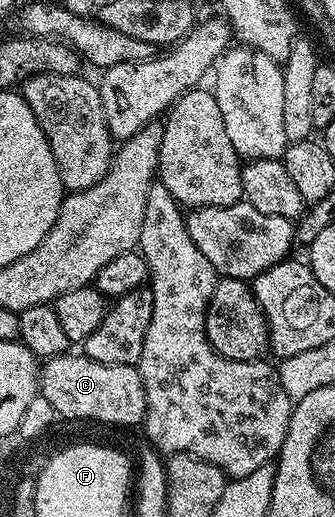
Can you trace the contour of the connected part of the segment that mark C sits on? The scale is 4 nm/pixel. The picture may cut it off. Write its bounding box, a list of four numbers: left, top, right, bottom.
[39,351,145,425]

